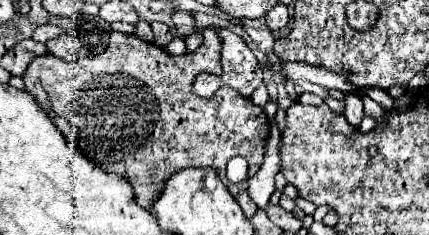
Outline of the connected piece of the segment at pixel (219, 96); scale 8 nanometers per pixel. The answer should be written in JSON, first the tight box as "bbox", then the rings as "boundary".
{"bbox":[23,28,269,218],"boundary":[[[205,28],[201,34],[203,34],[203,44],[195,52],[187,52],[183,56],[171,56],[163,48],[145,42],[137,36],[113,32],[107,50],[99,56],[81,58],[77,62],[67,62],[63,58],[55,58],[53,54],[35,58],[29,64],[23,82],[27,92],[35,96],[35,100],[45,112],[47,112],[47,94],[49,94],[49,116],[57,124],[57,128],[65,134],[69,144],[77,148],[85,158],[89,158],[95,166],[101,166],[105,172],[115,172],[125,176],[125,180],[135,190],[137,204],[143,206],[145,210],[151,210],[153,202],[163,192],[169,176],[185,168],[209,166],[217,170],[227,190],[239,202],[243,214],[251,218],[257,212],[257,206],[247,196],[247,192],[241,192],[237,184],[231,184],[227,180],[225,166],[233,156],[243,156],[249,162],[247,176],[253,176],[261,168],[265,156],[265,142],[269,138],[269,118],[265,116],[263,108],[255,106],[249,98],[239,96],[239,92],[227,88],[227,85],[221,86],[213,94],[213,98],[201,98],[193,92],[195,76],[201,72],[213,74],[211,70],[207,70],[207,63],[220,63],[221,60],[223,40],[215,32],[215,28]]]}

